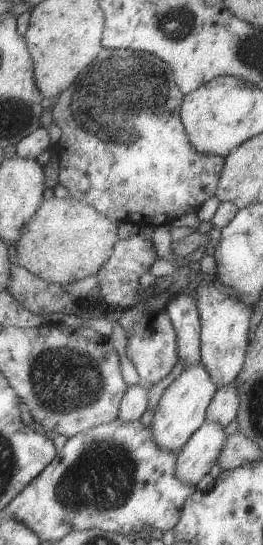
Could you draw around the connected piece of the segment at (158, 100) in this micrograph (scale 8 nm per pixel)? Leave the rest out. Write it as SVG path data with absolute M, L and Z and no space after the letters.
M102 48L97 57L85 67L77 79L65 88L59 95L59 100L51 107L52 122L61 129L59 142L60 174L59 182L69 194L77 201L94 207L101 215L116 223L129 222L137 226L158 226L171 224L174 220L187 213L197 213L205 201L208 201L217 193L219 178L224 167L223 156L207 155L199 153L191 142L181 121L180 111L183 105L184 93L179 89L173 70L165 61L145 51L133 51L129 49Z

